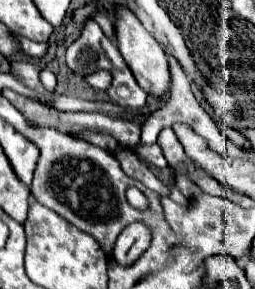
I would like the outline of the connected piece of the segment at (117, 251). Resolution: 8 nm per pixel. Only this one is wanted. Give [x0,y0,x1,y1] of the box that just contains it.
[113,222,151,266]

